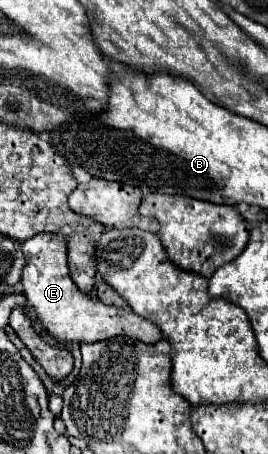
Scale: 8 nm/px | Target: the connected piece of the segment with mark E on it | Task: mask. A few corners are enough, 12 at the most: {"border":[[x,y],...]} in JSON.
{"border":[[65,241],[23,243],[23,295],[61,343],[131,337],[157,343],[157,325],[129,307],[81,293]]}

